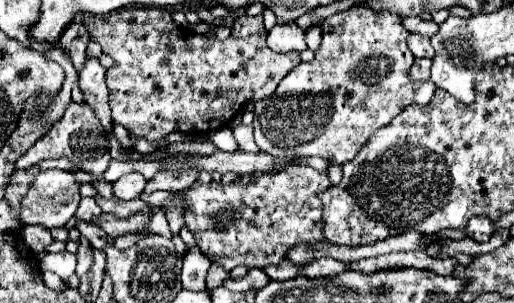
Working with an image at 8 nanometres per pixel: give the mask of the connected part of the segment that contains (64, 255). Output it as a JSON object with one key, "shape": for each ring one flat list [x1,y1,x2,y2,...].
{"shape":[[42,252,42,254,38,254,38,258,40,258,40,268,42,270,52,270,62,280,70,278,76,270,76,256,70,254,70,252,60,252,60,254]]}

